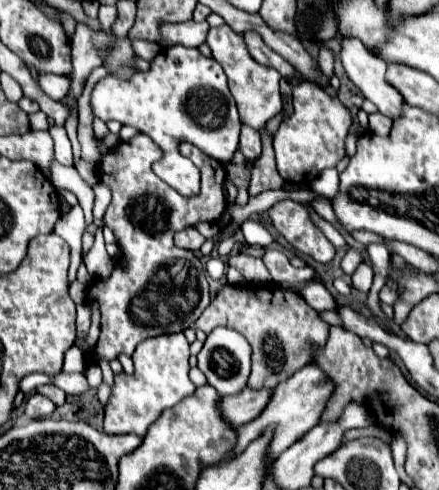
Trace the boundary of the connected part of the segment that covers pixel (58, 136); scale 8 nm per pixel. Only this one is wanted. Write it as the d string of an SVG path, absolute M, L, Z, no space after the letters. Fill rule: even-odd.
M53 125L49 131L51 131L53 141L55 141L55 159L57 159L61 165L67 165L67 167L69 167L69 159L73 159L73 153L71 153L71 143L69 143L69 139L67 139L65 129Z

